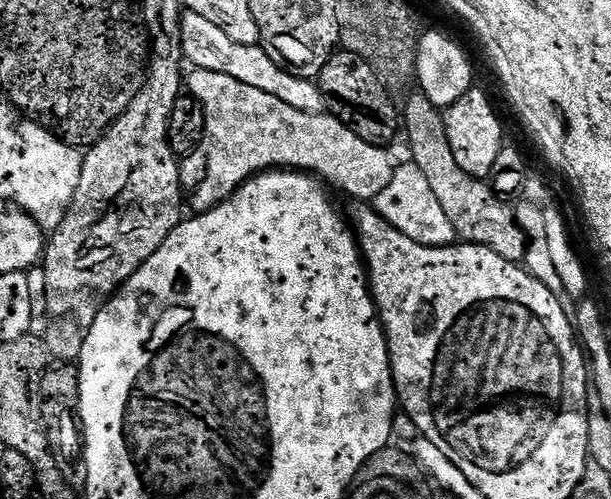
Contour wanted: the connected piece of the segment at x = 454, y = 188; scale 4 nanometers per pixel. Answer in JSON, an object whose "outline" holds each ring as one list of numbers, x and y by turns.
{"outline":[[421,92,412,93,411,96,407,107,404,105,401,110,405,138,407,134,407,142,411,145,410,161,425,172,425,180,429,180,437,201,441,203,441,208,445,208,445,216,449,216,449,224,453,224,456,235,464,243,484,246,505,260,522,263,527,256,527,237,517,224,514,209,510,205,507,207,508,203,484,179,461,172,453,157,453,148,449,148,449,136,445,136,440,107,431,103]]}

